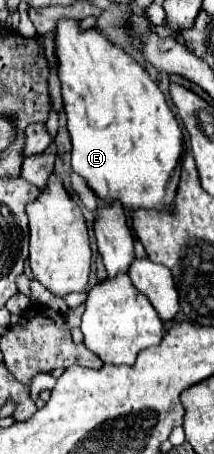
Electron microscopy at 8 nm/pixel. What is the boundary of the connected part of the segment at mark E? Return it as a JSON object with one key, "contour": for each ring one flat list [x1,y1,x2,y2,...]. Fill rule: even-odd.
{"contour":[[59,19,57,23,57,29,55,29,55,57,57,57,57,77,61,81,61,97,63,97,63,109,65,109,65,115,67,115,67,129,71,133,71,141,73,141,73,159,71,159,71,167,75,173,79,173,83,179,87,179,89,187,97,193,99,199,99,207,95,211,95,223,93,223,93,233,95,233,95,239,97,239,97,247,99,247,99,253,103,255,103,263,107,267,107,273,109,277,117,275,117,273,127,273,129,269,129,263,135,259,133,255,133,237,131,237,131,231,127,227,127,217,125,217,125,209,163,209,165,205,171,205,173,203,173,197,175,197,175,187,179,183,179,167,181,167,181,153,183,153,183,133,179,129,179,123,175,119,175,115,171,113,167,101,165,101,165,95,159,91,159,87,153,83,153,79,149,77,149,73,129,55,125,53,119,45,115,45,113,41,109,41,109,37,99,31,99,29,81,29,79,27,79,19]]}

